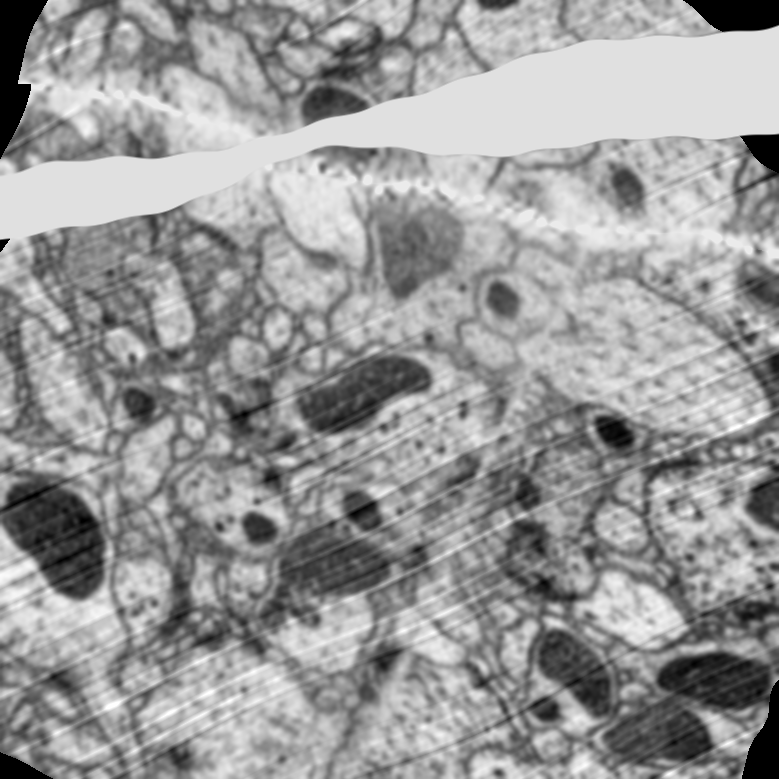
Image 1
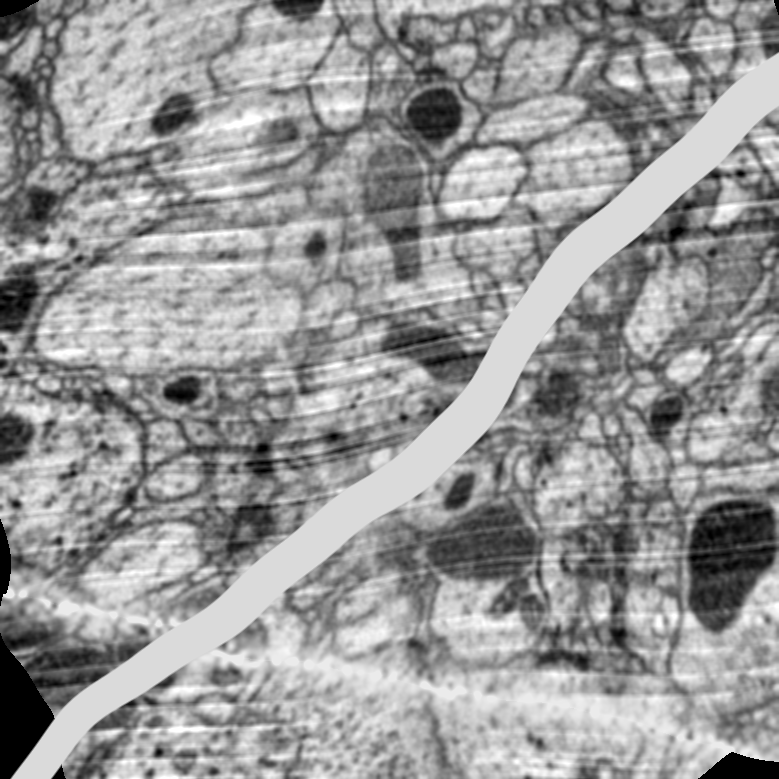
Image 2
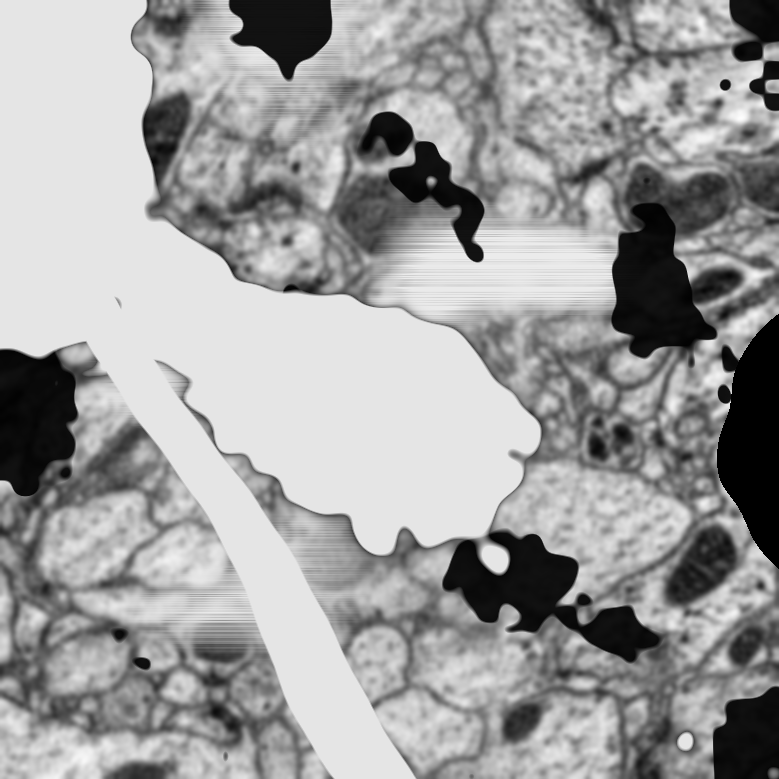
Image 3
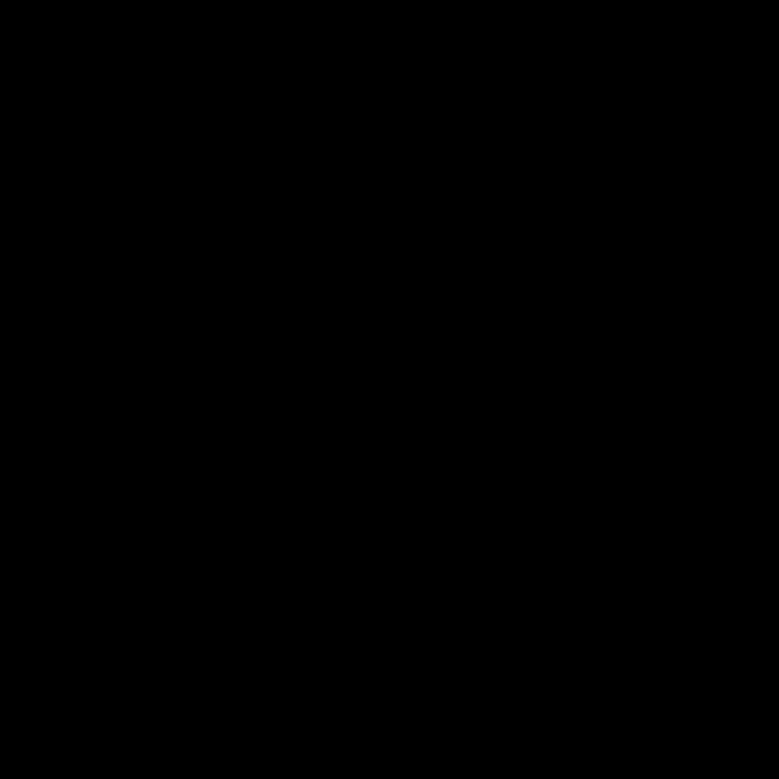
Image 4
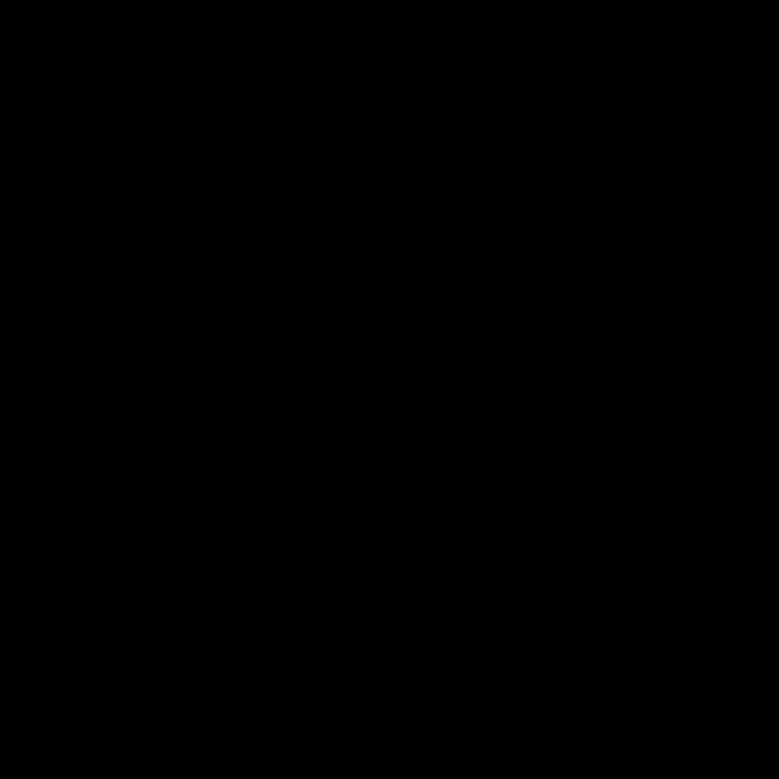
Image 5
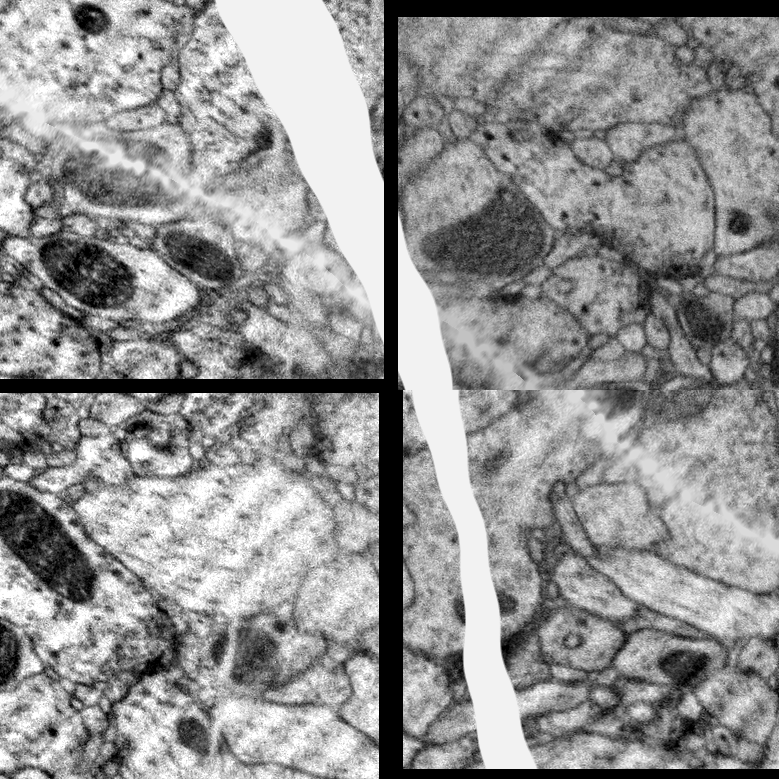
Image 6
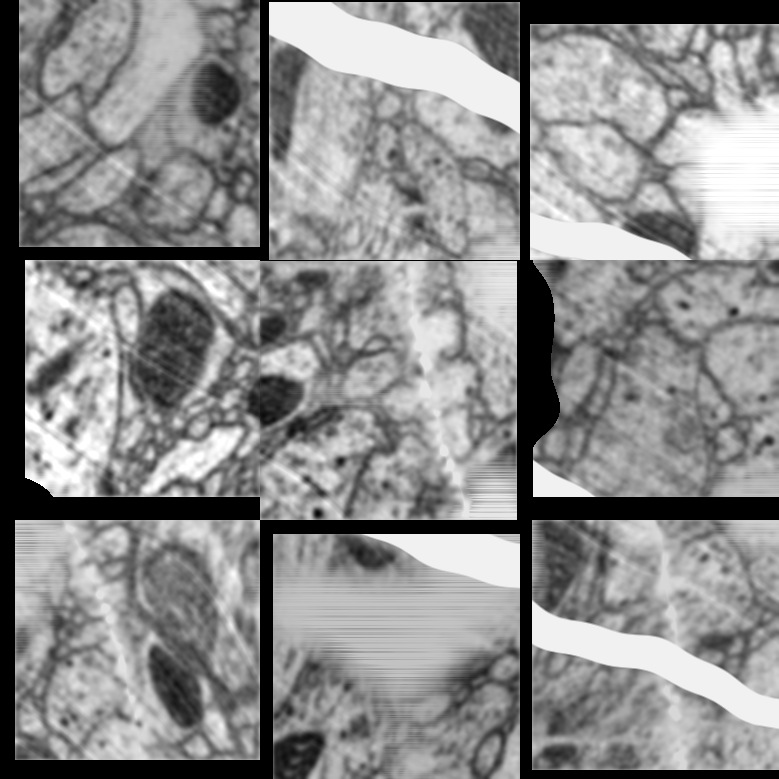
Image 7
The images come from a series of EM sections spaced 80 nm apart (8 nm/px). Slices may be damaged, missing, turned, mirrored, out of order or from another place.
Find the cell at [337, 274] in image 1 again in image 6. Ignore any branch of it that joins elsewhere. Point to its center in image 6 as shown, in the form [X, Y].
[616, 516]

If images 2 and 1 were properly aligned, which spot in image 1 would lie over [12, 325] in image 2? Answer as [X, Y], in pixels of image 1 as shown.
[778, 395]

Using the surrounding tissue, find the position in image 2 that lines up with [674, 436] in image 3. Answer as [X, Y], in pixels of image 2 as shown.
[104, 415]

